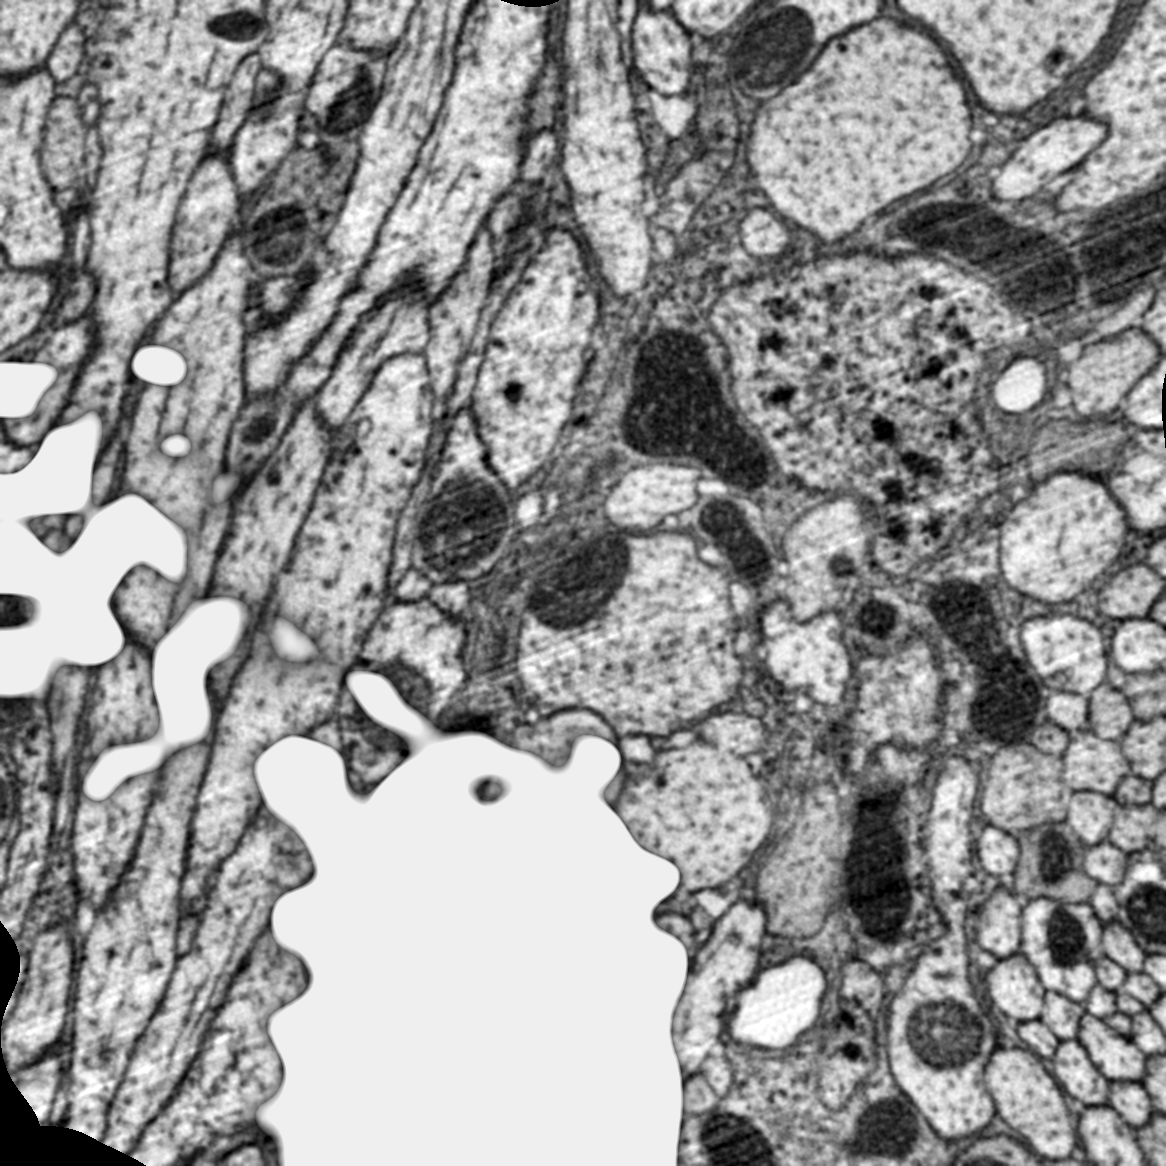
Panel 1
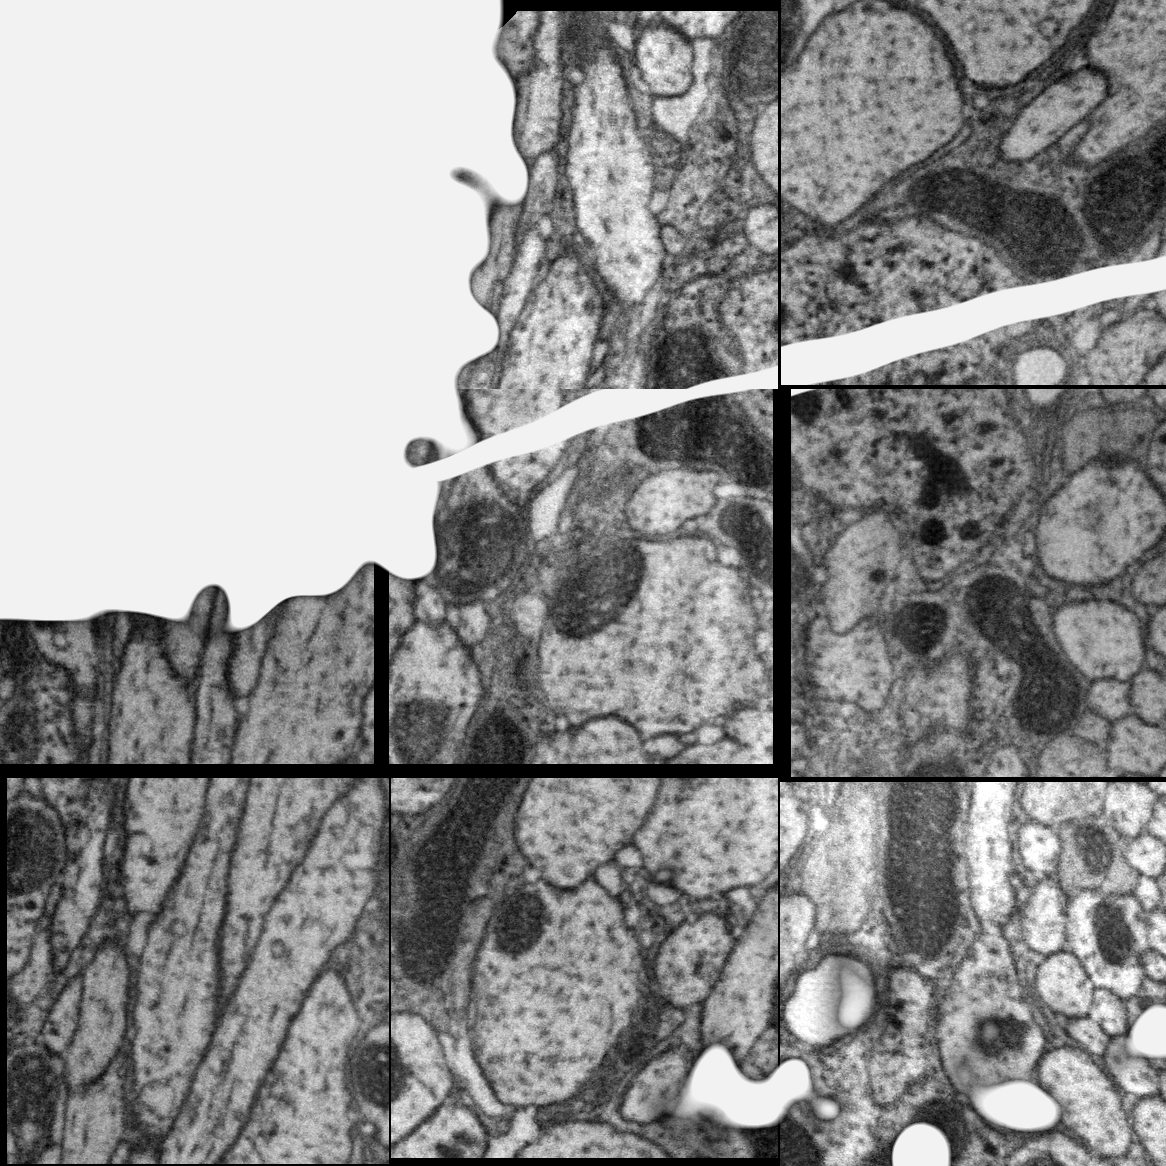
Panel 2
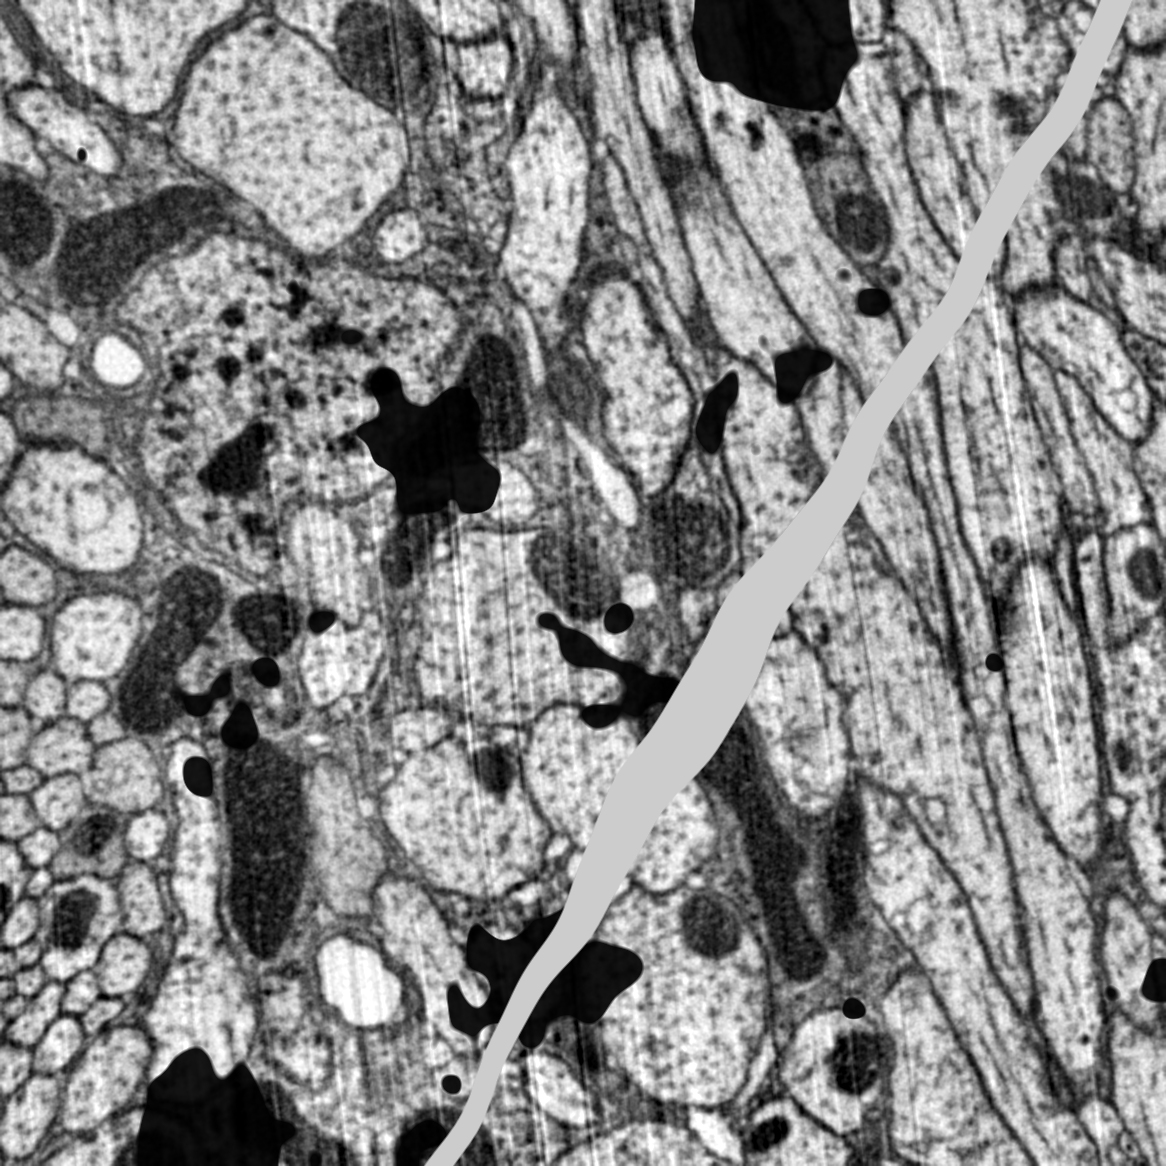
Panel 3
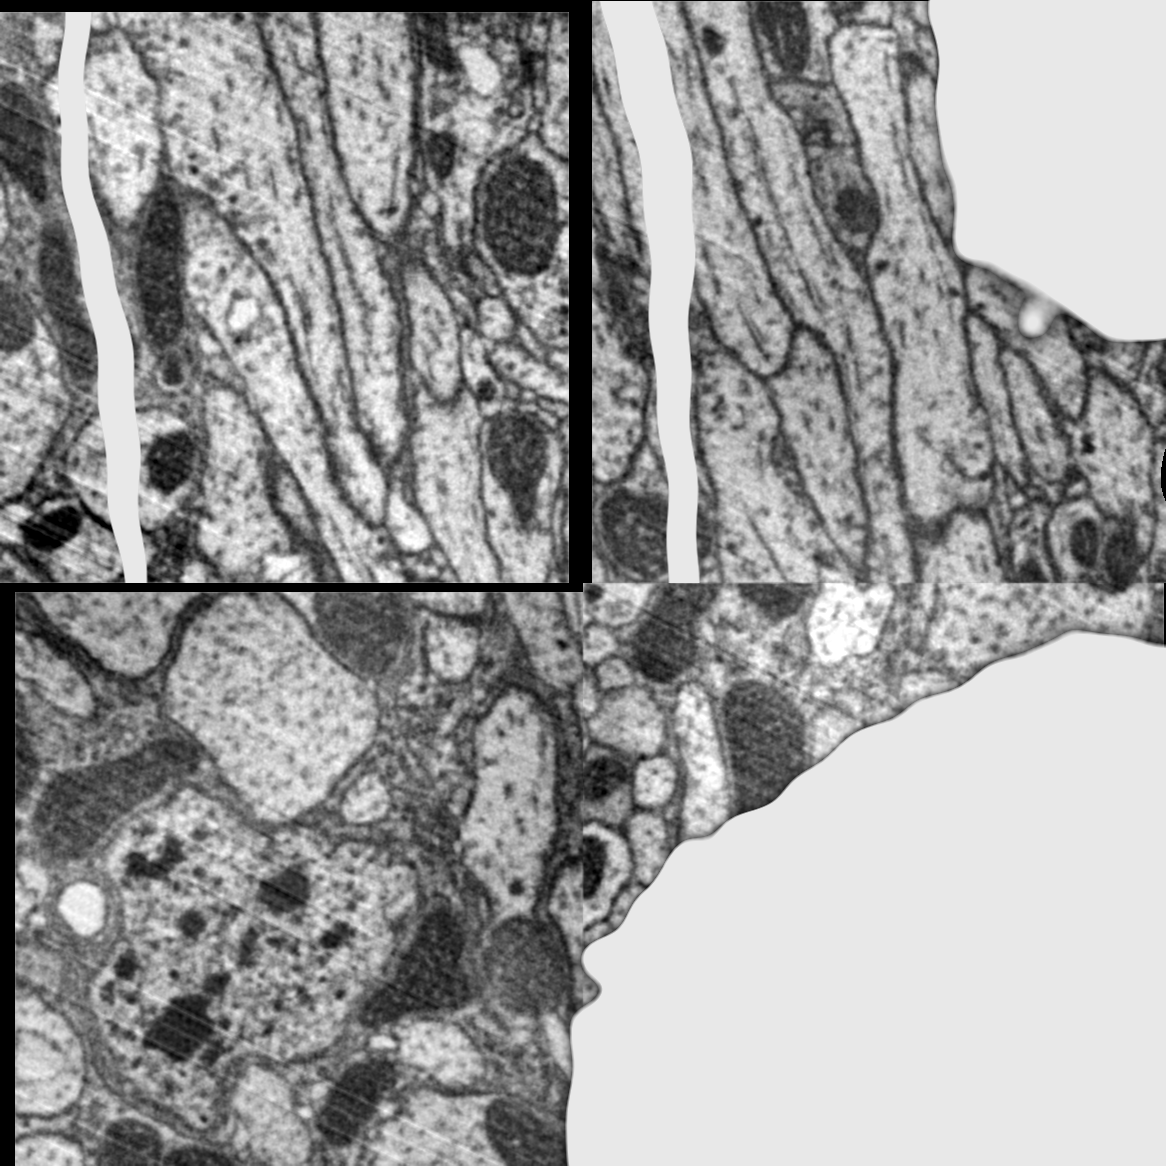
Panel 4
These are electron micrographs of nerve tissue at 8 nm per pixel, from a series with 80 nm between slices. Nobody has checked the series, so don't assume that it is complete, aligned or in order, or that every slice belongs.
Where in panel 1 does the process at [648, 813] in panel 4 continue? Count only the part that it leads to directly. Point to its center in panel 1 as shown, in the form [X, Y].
[998, 930]

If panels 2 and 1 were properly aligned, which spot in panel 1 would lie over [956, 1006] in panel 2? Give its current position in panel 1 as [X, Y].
[909, 1003]

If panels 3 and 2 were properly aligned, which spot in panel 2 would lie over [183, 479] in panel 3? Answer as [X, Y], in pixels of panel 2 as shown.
[996, 490]

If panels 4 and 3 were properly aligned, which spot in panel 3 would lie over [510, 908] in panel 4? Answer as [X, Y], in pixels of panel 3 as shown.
[554, 344]

